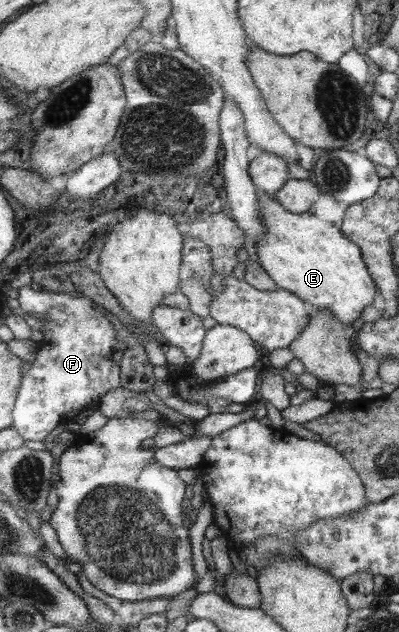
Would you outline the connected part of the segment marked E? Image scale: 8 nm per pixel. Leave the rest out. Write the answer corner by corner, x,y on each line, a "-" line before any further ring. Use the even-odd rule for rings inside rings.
260,192
259,210
265,233
256,245
258,260
280,288
294,292
318,310
331,310
347,325
366,306
371,306
379,287
368,270
362,250
347,238
339,224
320,220
314,213
293,213
266,192

